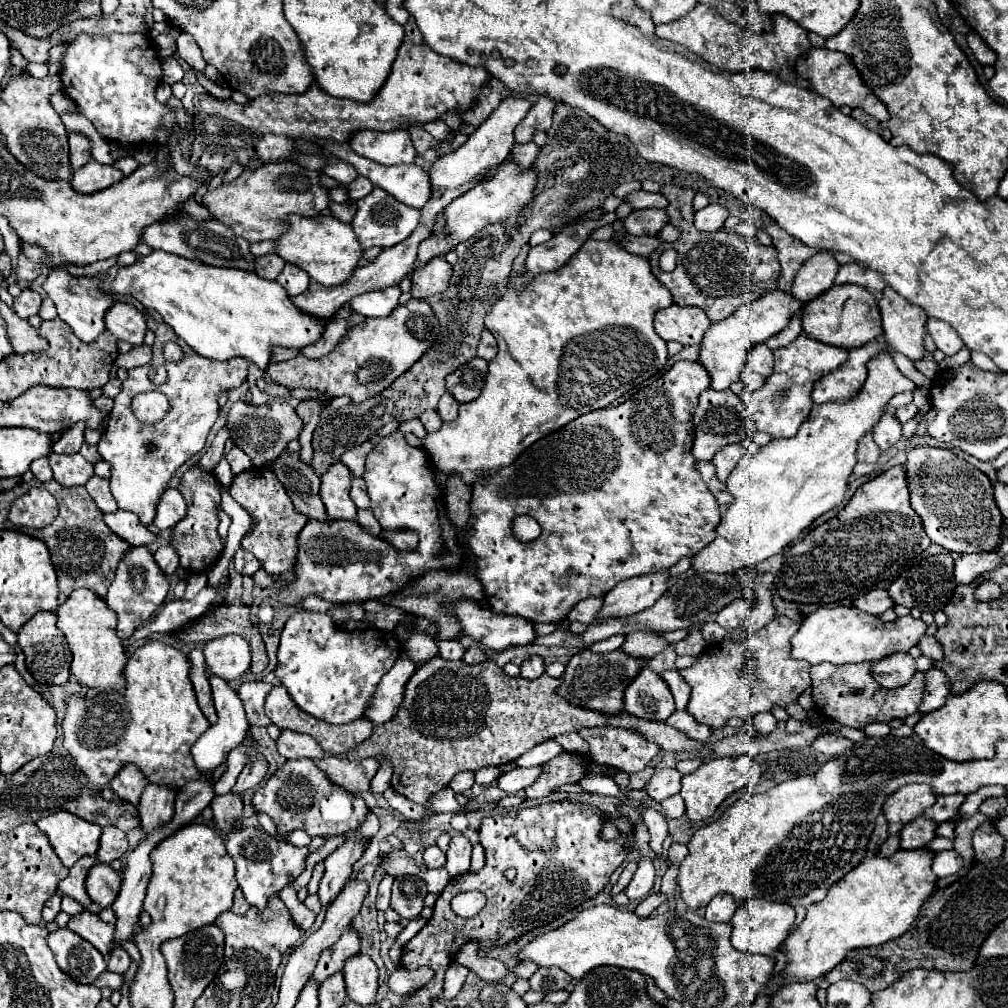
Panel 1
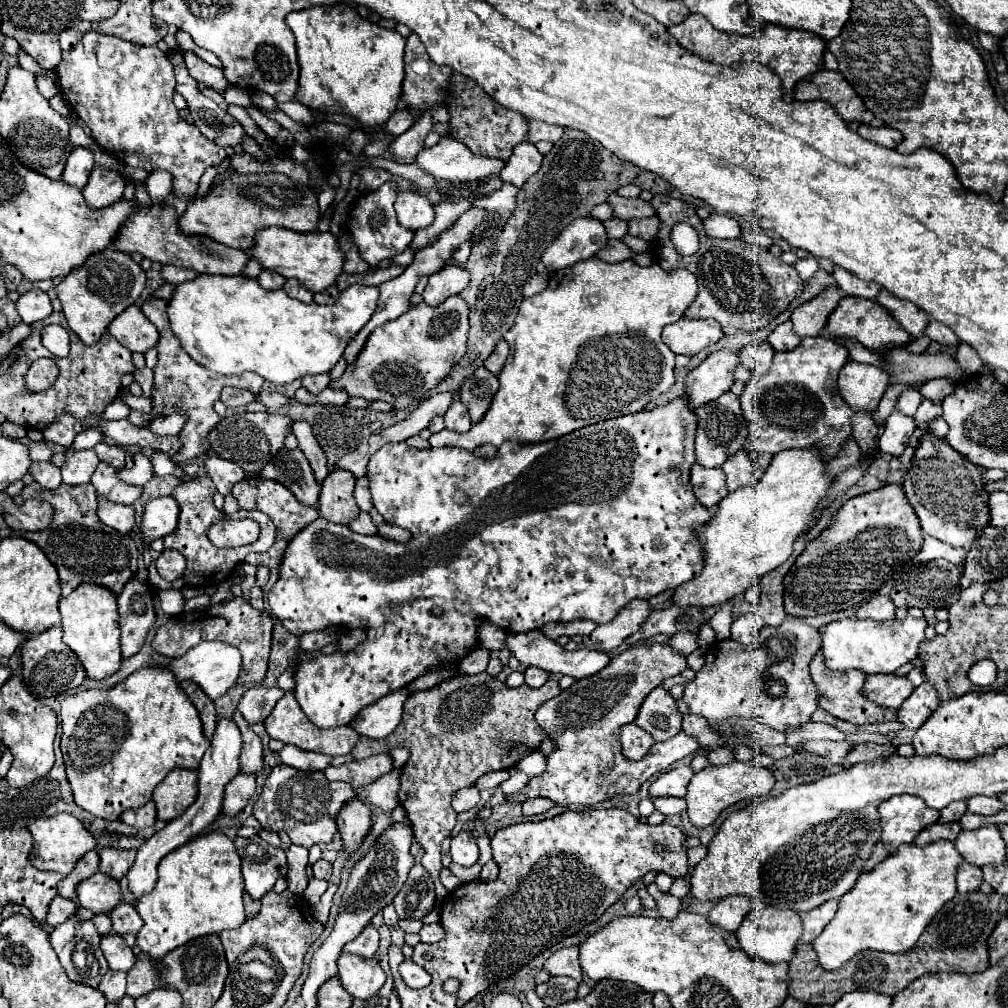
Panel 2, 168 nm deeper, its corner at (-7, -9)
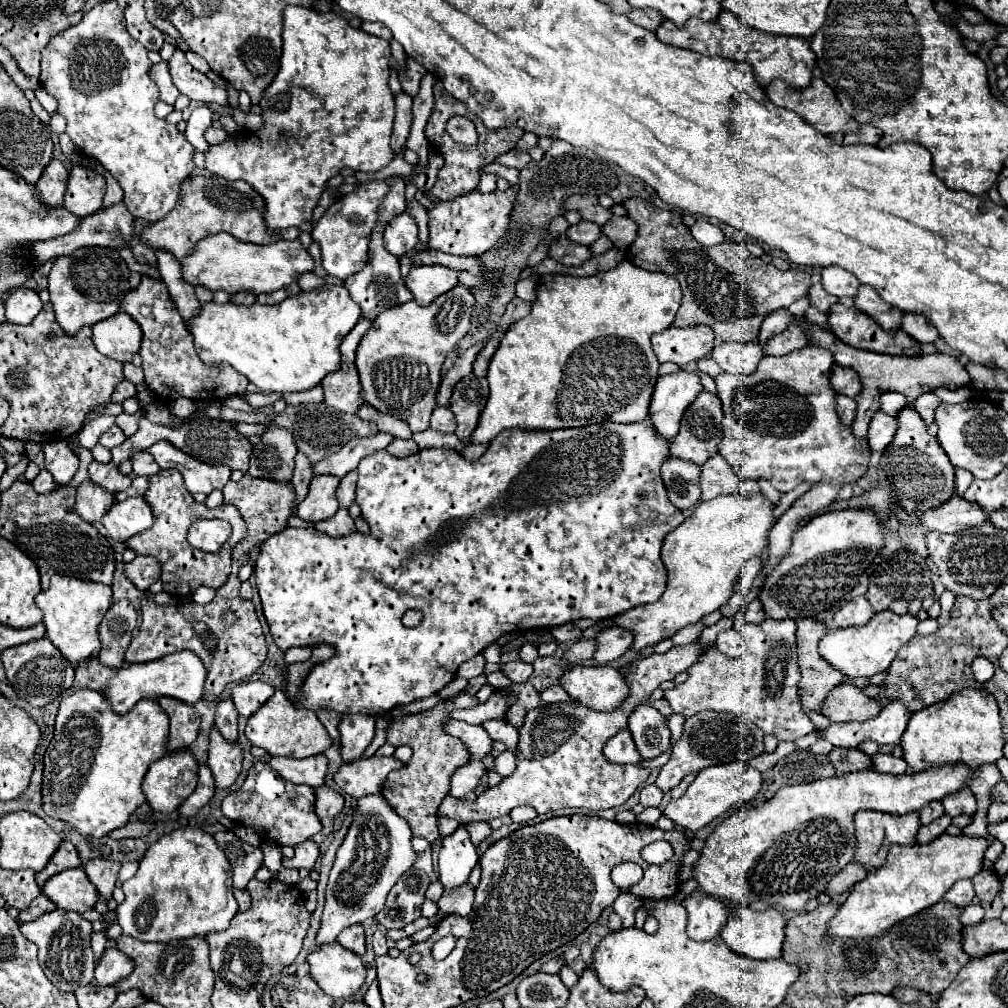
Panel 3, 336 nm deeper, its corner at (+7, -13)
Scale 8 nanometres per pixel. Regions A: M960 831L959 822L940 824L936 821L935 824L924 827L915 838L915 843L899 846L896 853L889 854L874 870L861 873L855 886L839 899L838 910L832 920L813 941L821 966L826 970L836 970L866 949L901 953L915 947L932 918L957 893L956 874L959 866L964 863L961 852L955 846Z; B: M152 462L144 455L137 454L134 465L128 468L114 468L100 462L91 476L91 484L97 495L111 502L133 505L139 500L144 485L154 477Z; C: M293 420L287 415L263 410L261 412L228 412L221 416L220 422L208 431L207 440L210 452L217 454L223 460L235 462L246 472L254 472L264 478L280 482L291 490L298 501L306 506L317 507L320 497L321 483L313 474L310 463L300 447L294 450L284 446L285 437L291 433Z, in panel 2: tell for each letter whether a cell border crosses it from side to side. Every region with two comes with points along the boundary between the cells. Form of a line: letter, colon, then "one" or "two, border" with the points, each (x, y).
A: two, border (954, 841), (952, 839), (940, 838), (925, 845), (915, 843)
B: two, border (117, 469), (116, 474), (122, 480), (143, 486)
C: two, border (283, 445), (261, 468), (258, 472), (259, 474)

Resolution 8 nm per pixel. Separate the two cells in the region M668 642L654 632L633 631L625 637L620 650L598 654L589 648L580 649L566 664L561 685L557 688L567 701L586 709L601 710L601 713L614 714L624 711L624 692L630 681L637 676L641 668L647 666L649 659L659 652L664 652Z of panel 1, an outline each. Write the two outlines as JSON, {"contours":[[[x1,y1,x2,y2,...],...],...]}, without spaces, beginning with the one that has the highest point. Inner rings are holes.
{"contours":[[[633,631,625,637,625,643,621,646,622,653,635,657,637,660,648,661,659,652,664,652,668,642,654,632]],[[589,648,580,649,566,664,557,693,574,705,584,706,586,709,601,710,601,713,607,714,622,712,625,688,637,676,637,672,647,666,647,662,630,657,621,650,598,654,591,652]]]}

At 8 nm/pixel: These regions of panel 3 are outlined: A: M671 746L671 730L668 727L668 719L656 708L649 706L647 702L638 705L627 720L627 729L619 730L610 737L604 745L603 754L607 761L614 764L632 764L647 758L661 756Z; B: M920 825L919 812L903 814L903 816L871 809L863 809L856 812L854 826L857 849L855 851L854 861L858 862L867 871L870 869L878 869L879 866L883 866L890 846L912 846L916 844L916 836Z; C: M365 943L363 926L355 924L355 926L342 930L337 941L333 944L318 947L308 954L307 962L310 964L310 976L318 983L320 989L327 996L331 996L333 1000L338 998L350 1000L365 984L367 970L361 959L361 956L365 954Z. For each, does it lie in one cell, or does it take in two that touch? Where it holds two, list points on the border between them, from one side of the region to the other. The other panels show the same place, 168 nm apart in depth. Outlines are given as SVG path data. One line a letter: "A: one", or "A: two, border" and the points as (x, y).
A: two, border (627, 729), (631, 734), (635, 748), (643, 758)
B: one
C: two, border (336, 941), (348, 949), (360, 956)

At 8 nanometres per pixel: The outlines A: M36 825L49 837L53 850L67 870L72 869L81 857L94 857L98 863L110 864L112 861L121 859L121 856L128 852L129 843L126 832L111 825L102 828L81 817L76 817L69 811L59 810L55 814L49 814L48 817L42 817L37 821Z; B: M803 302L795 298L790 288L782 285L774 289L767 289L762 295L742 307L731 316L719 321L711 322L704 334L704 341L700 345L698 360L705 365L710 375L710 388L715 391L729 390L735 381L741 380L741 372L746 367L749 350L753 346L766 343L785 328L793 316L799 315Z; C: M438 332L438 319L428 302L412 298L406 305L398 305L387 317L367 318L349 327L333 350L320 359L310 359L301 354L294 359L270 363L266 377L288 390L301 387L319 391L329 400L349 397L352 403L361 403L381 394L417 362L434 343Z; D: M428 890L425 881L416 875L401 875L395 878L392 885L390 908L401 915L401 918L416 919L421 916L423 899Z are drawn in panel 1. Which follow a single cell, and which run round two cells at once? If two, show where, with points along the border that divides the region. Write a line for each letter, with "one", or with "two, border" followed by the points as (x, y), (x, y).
A: two, border (102, 828), (98, 843), (96, 857)
B: one
C: one
D: one

